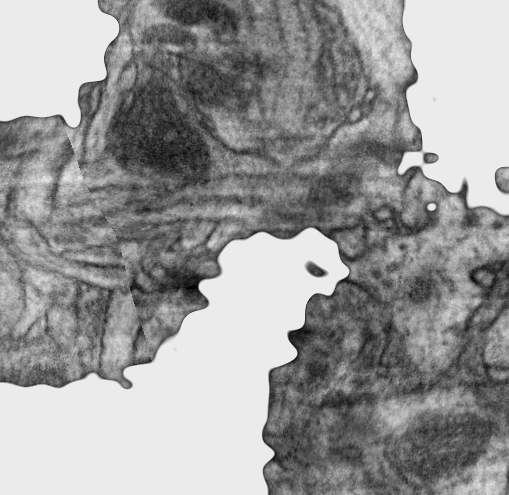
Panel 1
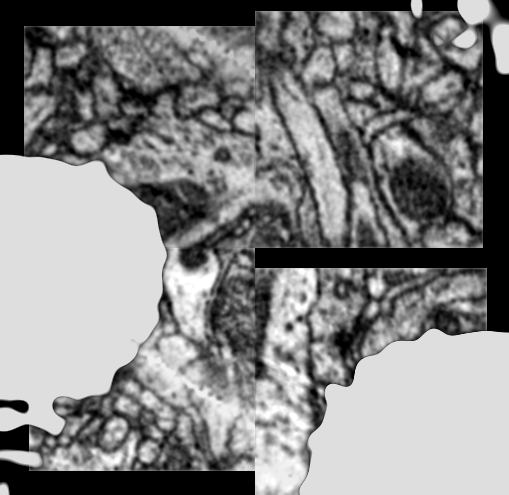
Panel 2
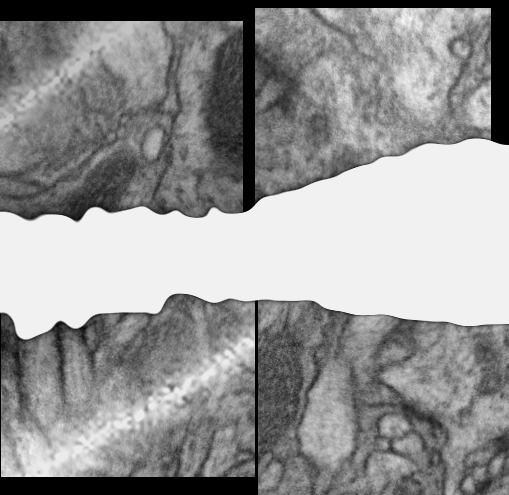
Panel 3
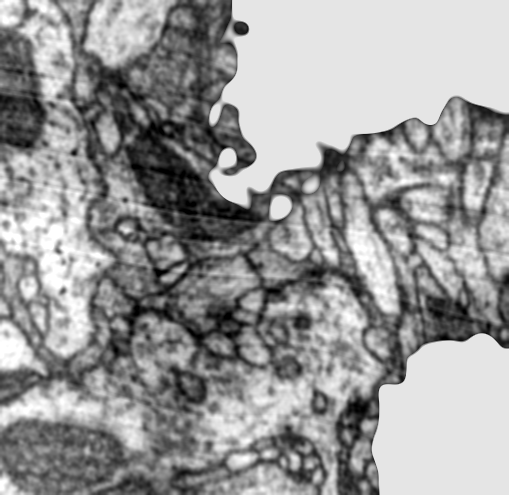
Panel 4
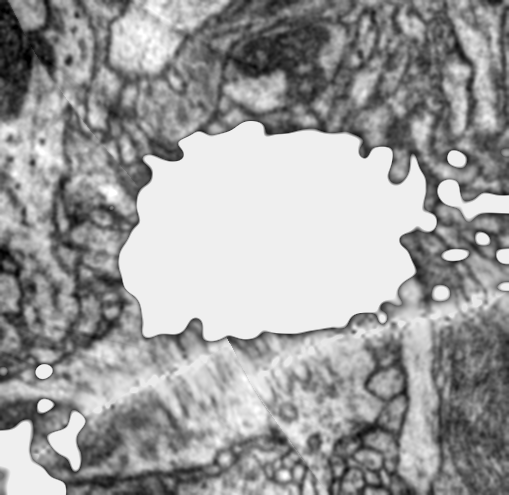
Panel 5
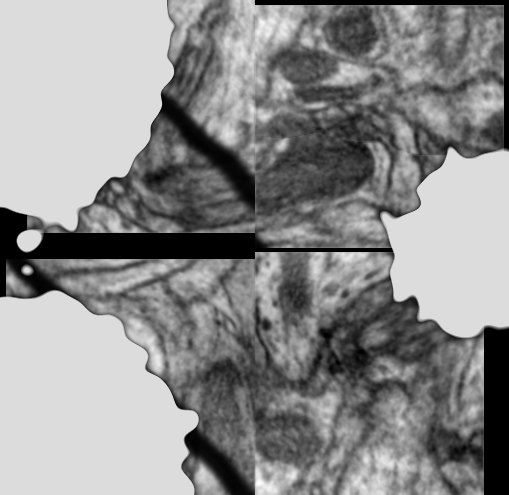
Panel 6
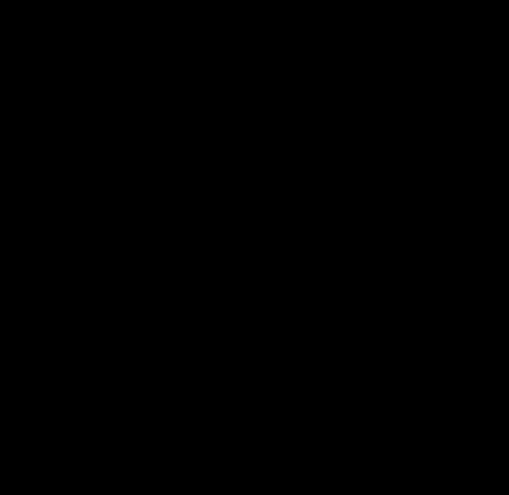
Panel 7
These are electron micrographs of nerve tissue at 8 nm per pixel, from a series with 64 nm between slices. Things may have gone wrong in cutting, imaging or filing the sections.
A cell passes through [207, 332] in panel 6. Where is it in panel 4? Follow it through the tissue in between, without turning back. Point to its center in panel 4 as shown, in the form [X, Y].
[443, 270]

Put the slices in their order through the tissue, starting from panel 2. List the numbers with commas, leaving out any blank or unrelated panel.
2, 5, 4, 3, 1, 6

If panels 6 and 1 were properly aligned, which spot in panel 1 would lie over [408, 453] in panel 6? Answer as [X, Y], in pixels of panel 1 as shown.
[314, 466]

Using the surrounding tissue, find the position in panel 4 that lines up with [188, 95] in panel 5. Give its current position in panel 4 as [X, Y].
[175, 64]

